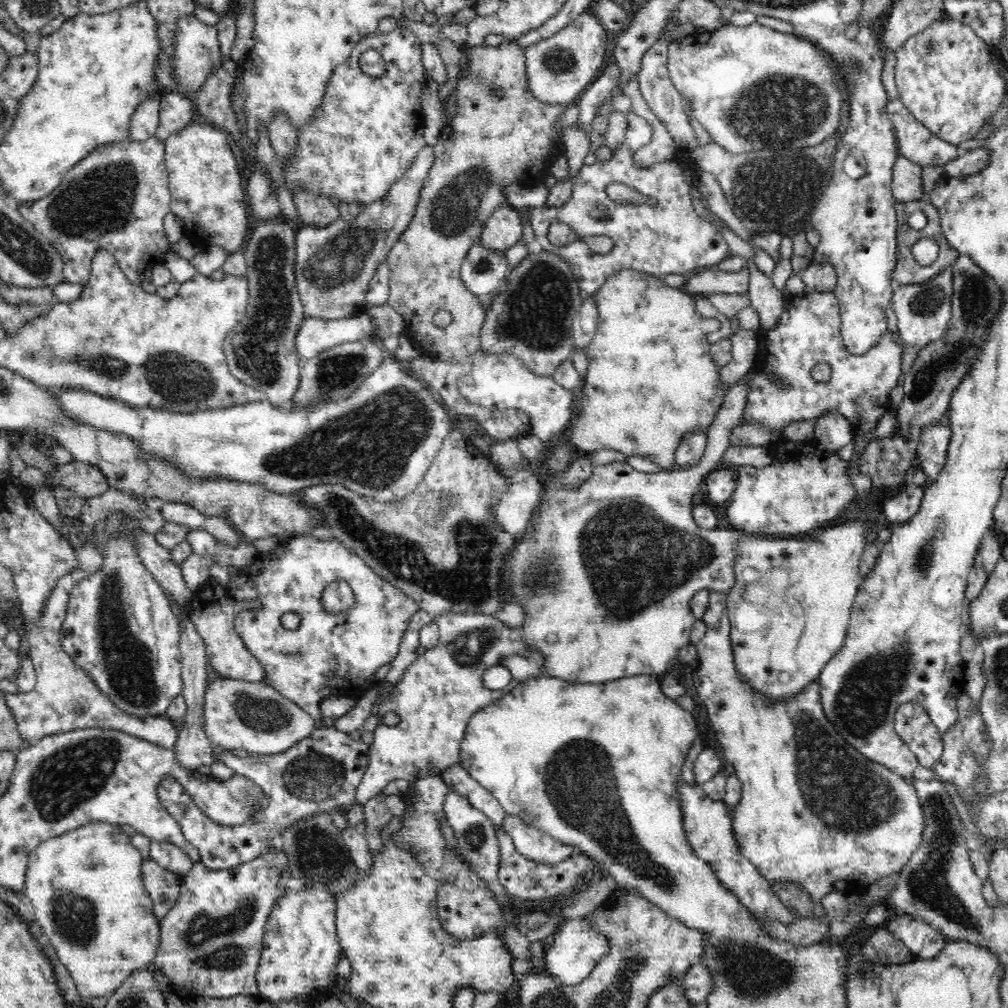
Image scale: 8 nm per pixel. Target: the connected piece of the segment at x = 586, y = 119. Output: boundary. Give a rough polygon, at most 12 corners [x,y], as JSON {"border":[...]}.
{"border":[[618,65],[601,73],[578,98],[577,122],[590,134],[598,108],[613,95]]}

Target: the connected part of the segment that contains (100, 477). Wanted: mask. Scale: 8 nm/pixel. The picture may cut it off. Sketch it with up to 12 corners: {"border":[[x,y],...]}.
{"border":[[76,460],[60,466],[45,484],[85,499],[110,489],[96,465]]}

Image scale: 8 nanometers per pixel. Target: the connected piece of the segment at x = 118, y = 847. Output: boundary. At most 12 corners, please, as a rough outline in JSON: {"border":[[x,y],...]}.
{"border":[[88,822],[29,854],[23,893],[84,1000],[147,969],[140,851]]}

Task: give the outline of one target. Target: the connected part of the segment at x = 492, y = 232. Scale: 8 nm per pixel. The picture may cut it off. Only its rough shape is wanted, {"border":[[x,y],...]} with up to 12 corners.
{"border":[[498,205],[486,220],[481,244],[495,254],[523,238],[519,210]]}

